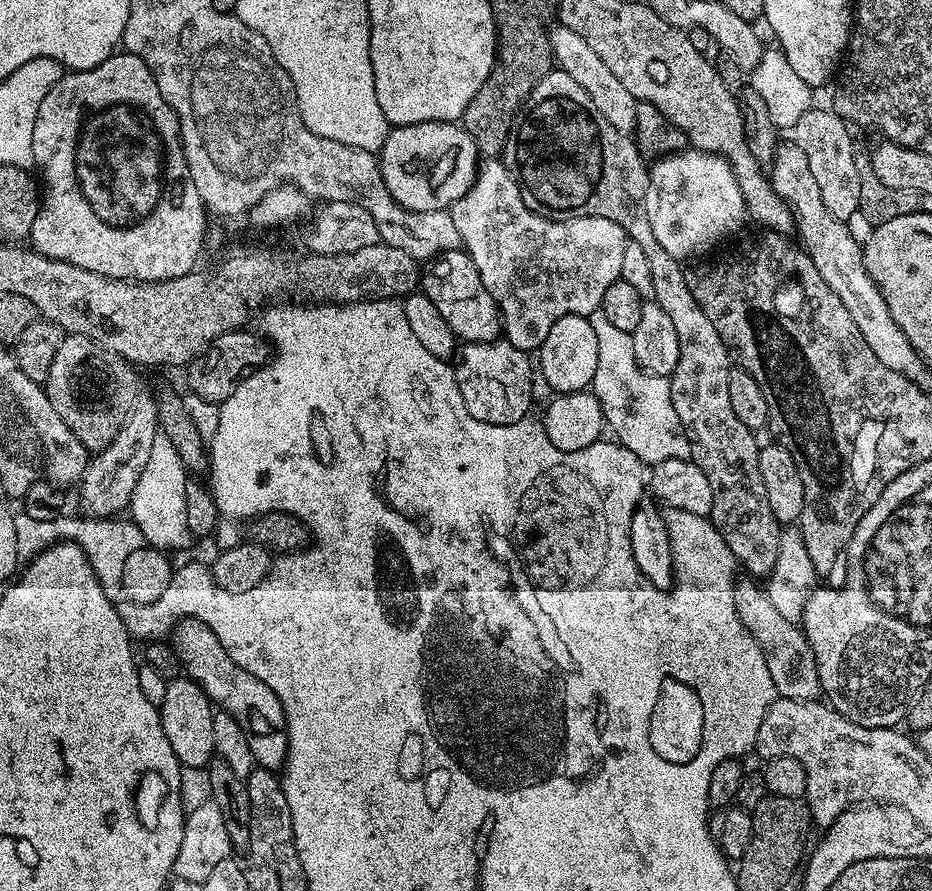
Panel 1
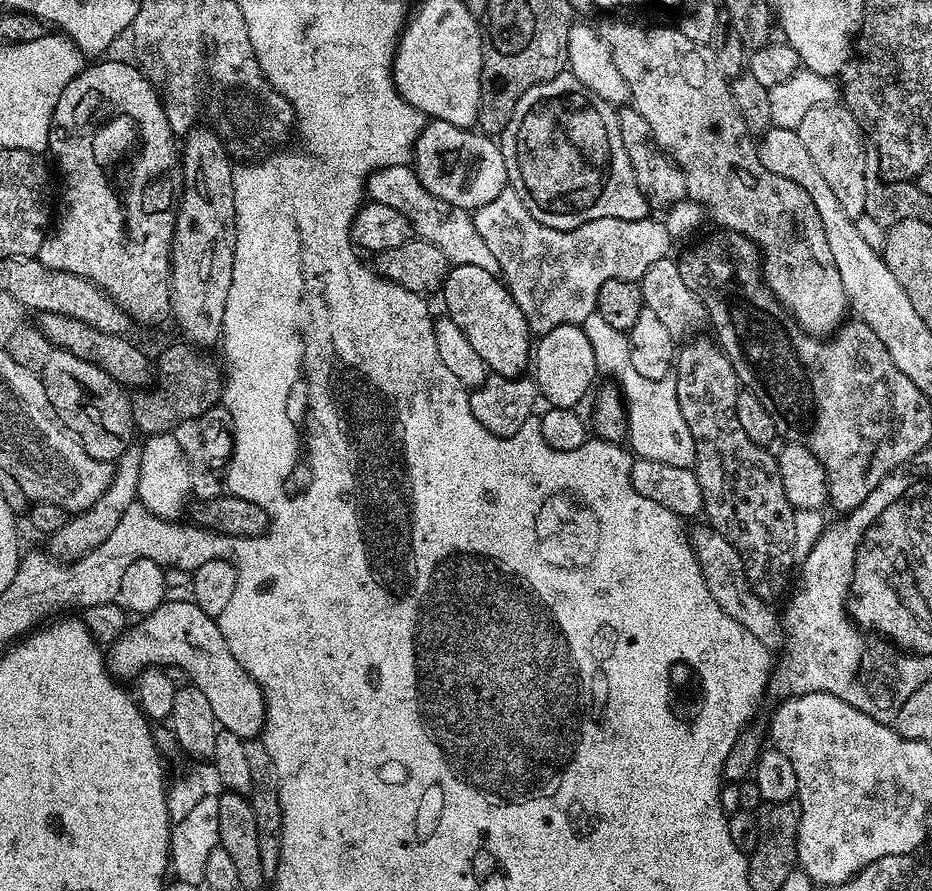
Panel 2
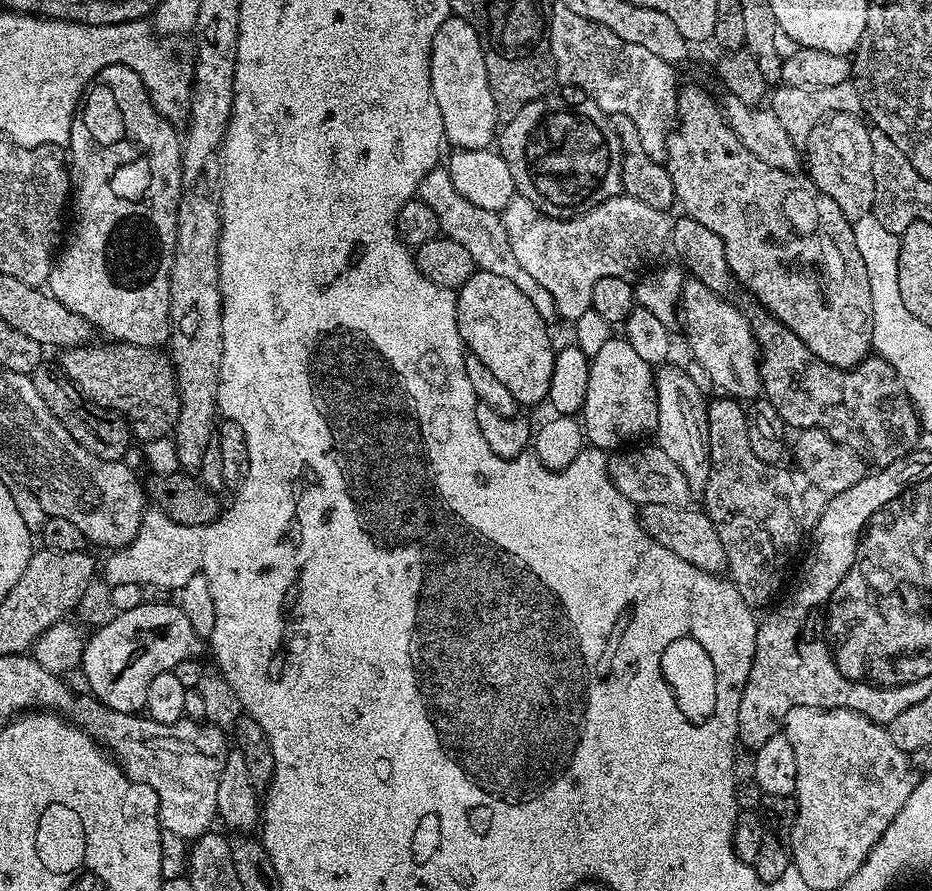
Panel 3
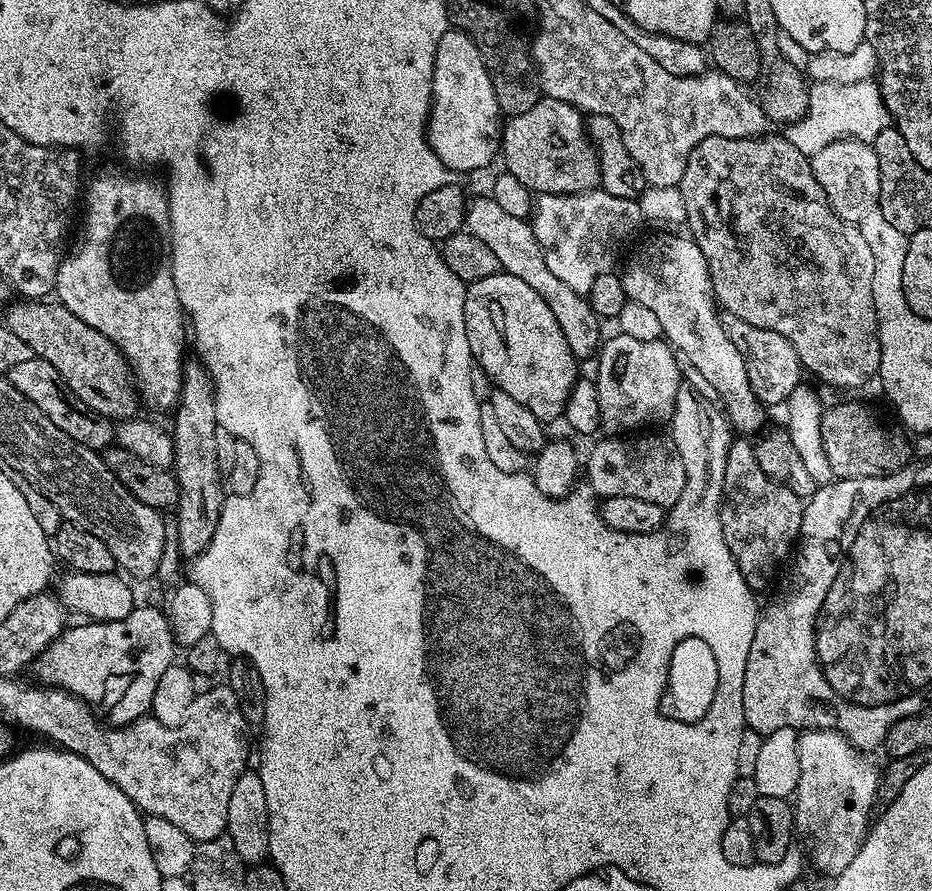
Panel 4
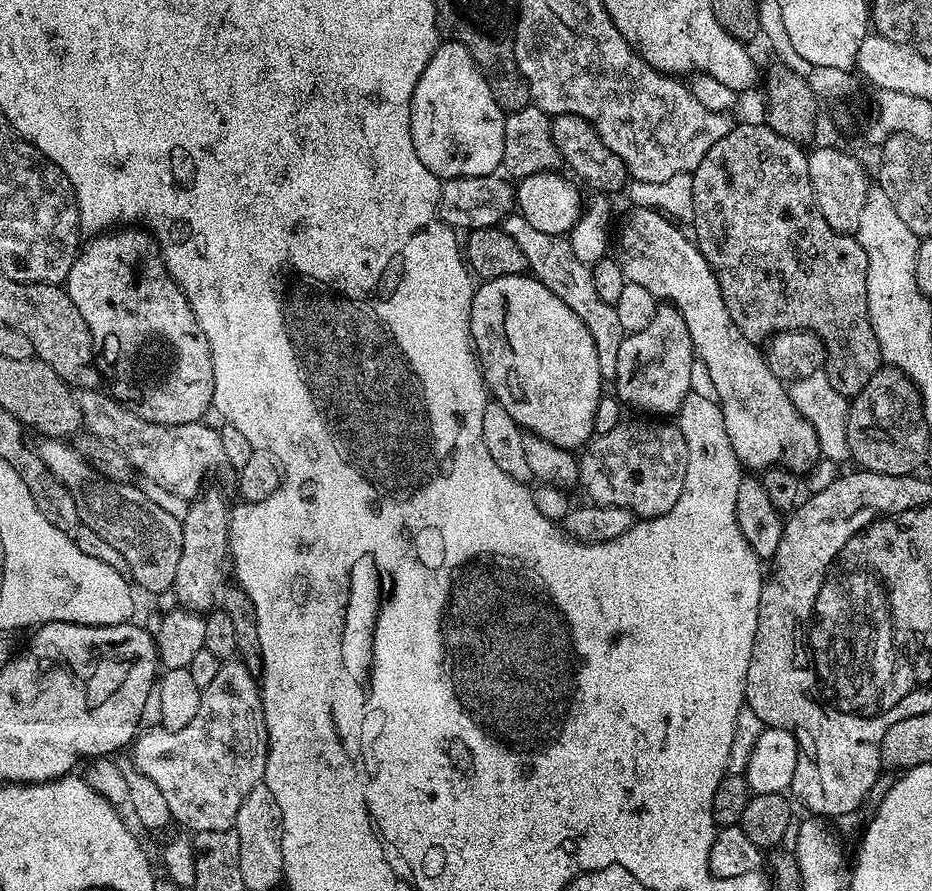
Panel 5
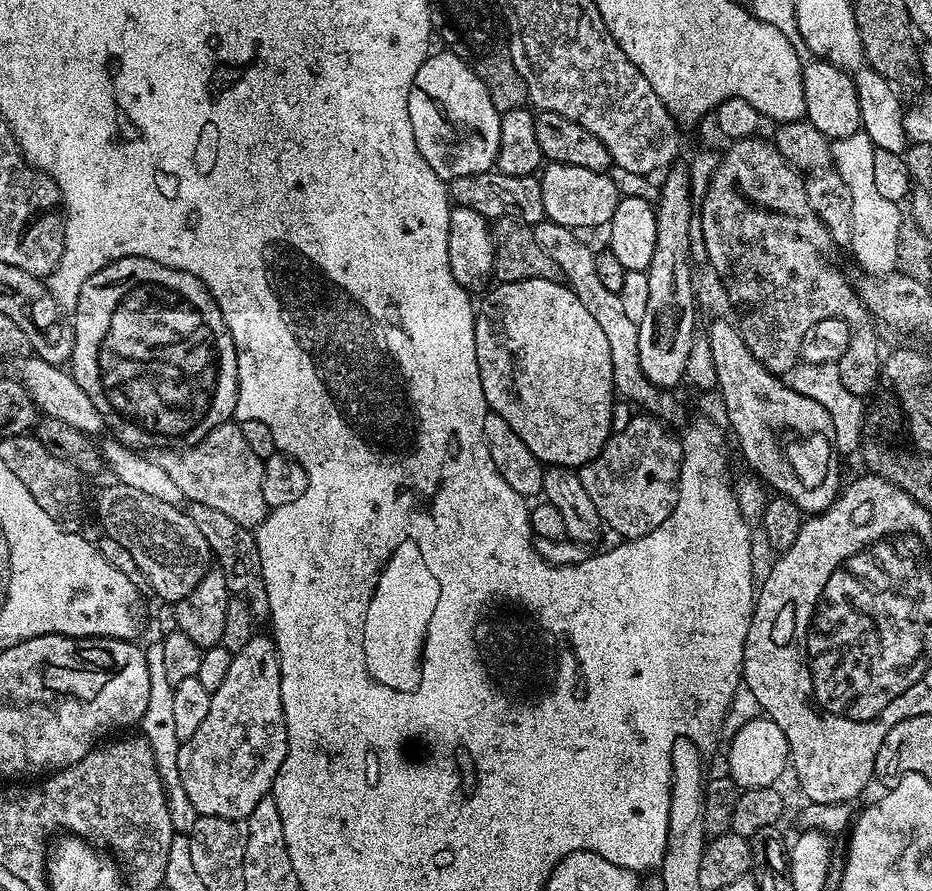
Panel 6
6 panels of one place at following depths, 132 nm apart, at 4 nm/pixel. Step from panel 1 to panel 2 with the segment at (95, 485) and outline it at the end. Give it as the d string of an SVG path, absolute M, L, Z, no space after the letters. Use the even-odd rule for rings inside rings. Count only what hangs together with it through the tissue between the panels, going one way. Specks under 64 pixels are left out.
M133 446L125 450L119 460L115 461L112 485L105 490L102 498L98 498L98 502L94 502L94 506L90 506L85 512L69 515L66 526L62 526L62 530L47 537L46 551L48 555L57 557L64 562L71 562L79 560L90 550L102 546L102 542L106 542L106 538L110 538L114 526L118 526L122 514L126 514L126 510L130 510L130 506L137 503L138 470L142 470L142 454L139 447Z

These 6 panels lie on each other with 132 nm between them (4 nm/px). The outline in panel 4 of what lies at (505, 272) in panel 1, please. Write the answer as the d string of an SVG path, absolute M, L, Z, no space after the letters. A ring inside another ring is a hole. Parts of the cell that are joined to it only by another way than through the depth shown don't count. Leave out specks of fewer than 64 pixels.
M593 190L565 196L537 195L530 213L530 223L544 252L546 266L550 266L550 271L566 282L570 290L586 294L594 278L617 267L616 259L624 243L639 230L642 217L637 201L614 198L614 194Z

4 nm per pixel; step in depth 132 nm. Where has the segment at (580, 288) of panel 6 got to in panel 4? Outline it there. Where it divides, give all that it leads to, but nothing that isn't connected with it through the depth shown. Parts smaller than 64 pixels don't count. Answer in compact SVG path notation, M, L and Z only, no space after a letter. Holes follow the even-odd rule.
M484 194L484 196L478 197L473 204L471 201L467 205L466 228L474 238L478 238L478 242L486 242L486 246L490 246L490 250L494 250L503 271L514 274L514 278L522 278L522 282L526 282L530 286L530 290L538 290L538 294L542 294L542 298L550 306L550 311L554 313L554 318L558 318L558 326L562 326L562 334L566 334L566 342L577 361L584 362L588 359L591 361L597 355L602 343L601 317L594 314L587 295L570 290L570 286L566 286L566 282L562 282L550 271L550 266L546 266L544 252L540 249L540 243L532 230L531 223L525 218L514 218L514 214L506 214L506 210L502 210L502 206L498 206L498 202L494 202L491 195Z

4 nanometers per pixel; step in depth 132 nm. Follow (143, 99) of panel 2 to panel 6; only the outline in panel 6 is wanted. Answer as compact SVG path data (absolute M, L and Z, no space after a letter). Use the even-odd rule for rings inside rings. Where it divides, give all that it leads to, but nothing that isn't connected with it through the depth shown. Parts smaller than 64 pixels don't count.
M145 256L115 260L86 278L74 315L70 320L71 374L121 444L133 450L176 450L196 444L210 430L233 419L238 394L236 347L208 287L194 274L167 268Z

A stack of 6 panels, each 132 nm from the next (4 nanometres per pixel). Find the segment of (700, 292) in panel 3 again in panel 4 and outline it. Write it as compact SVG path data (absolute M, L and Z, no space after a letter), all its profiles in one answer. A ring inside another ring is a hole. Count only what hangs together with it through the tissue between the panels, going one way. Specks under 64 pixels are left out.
M724 312L720 321L730 342L734 342L734 346L738 346L738 350L744 355L750 386L761 404L783 405L791 391L802 384L800 378L802 365L798 358L798 350L794 350L792 343L782 338L782 334L774 334L774 330L762 330L758 326L750 326L750 322L742 322L742 318L734 318L734 314L729 312Z

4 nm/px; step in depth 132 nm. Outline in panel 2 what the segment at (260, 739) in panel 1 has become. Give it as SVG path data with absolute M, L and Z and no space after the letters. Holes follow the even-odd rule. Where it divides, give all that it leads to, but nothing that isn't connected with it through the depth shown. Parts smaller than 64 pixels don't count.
M165 599L158 610L141 616L126 627L107 653L108 670L121 682L135 681L145 668L157 666L182 666L190 684L202 690L210 700L217 725L230 734L238 734L240 740L255 740L264 731L266 702L258 682L230 654L222 638L222 630L213 617L206 615L191 599Z

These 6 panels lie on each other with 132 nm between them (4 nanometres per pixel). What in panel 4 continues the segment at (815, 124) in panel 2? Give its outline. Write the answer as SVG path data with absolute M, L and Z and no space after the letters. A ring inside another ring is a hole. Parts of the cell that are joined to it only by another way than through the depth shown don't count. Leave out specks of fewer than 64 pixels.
M835 140L830 142L830 146L822 146L822 150L818 150L818 154L810 159L814 178L818 178L818 186L822 186L838 218L859 225L860 220L866 218L866 214L877 211L879 168L871 143L862 140Z

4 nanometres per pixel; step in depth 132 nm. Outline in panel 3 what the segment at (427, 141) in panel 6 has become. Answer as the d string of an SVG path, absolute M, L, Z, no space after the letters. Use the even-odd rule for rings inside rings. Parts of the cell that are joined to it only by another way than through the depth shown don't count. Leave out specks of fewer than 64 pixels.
M451 15L446 22L442 22L442 26L438 26L428 69L434 98L438 98L438 110L442 110L447 143L456 150L489 147L498 136L496 103L494 94L490 94L486 78L486 62L480 35L476 33L474 26L470 26L470 22Z

